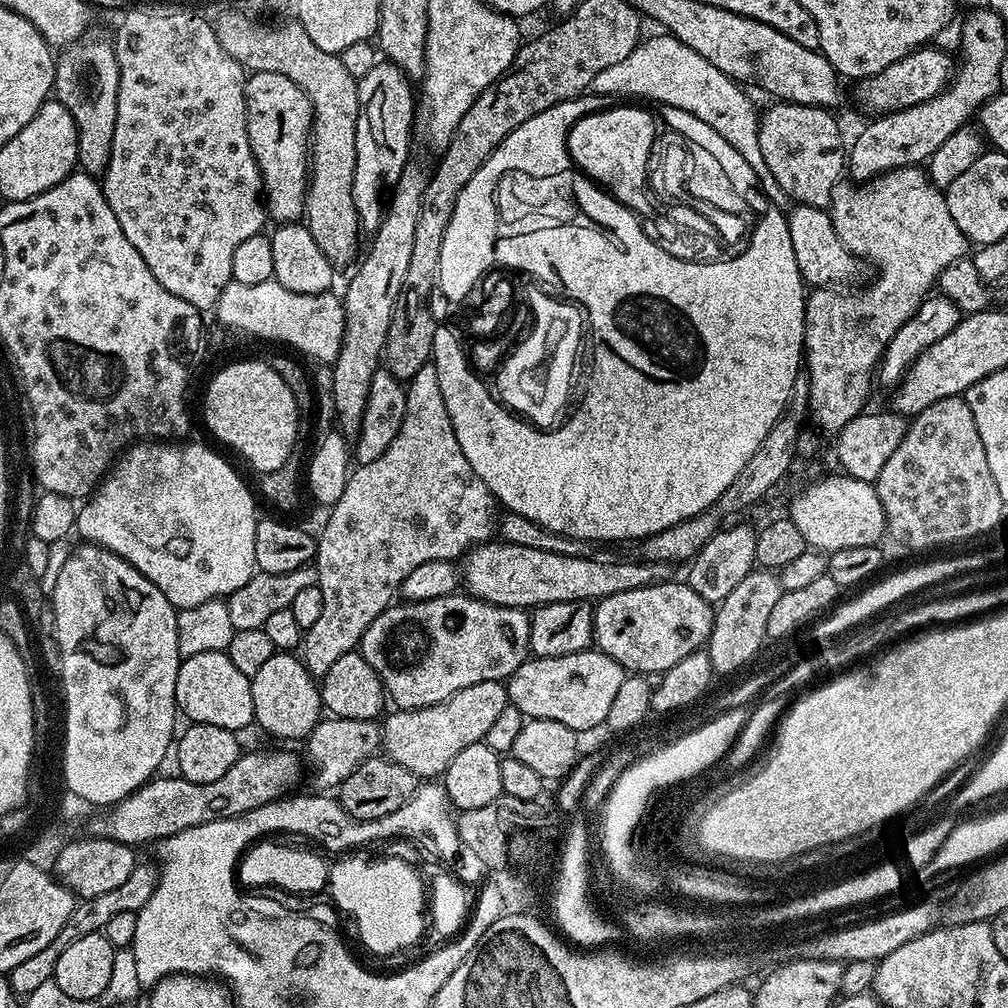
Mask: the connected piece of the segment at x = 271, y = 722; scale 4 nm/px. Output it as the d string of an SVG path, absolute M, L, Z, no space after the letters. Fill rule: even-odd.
M278 650L258 669L258 674L250 679L254 694L255 723L261 724L270 735L280 740L303 741L320 723L320 685L317 677L308 672L308 667L299 655Z

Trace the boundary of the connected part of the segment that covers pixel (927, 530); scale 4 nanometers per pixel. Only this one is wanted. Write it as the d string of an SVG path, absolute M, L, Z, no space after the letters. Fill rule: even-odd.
M963 396L942 398L911 417L901 444L882 466L874 483L878 502L882 502L887 535L908 548L940 548L943 544L972 540L998 527L1006 512L994 474L990 474L990 465L986 463L986 449L982 447L974 414L970 414Z

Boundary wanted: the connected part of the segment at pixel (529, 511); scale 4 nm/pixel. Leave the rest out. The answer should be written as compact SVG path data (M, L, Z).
M585 94L530 118L530 122L522 122L522 126L511 132L482 162L478 174L474 174L474 178L462 186L442 241L438 292L450 303L456 304L456 313L449 315L443 323L445 326L474 326L472 322L484 304L486 280L490 276L502 276L510 286L510 300L498 316L498 322L504 322L510 312L522 314L522 318L514 318L514 340L524 342L524 346L516 354L500 354L492 368L448 368L446 338L440 338L436 332L431 363L438 370L438 386L442 386L442 398L446 402L458 446L462 446L462 454L466 454L466 462L474 466L474 474L486 482L493 497L501 505L504 503L503 507L507 511L522 514L522 518L530 518L530 522L538 522L538 526L557 532L560 536L569 536L571 540L639 542L649 536L657 536L676 523L694 518L720 502L722 494L726 494L726 486L730 486L730 482L742 474L742 466L750 462L754 450L762 446L762 438L770 434L774 422L784 415L805 359L806 285L794 258L787 215L776 210L765 218L764 224L760 224L760 232L756 232L754 241L756 247L742 259L732 260L732 264L716 264L716 268L692 268L692 264L676 264L676 260L668 260L664 252L656 252L656 248L652 248L652 244L640 236L640 228L636 228L636 220L632 220L632 215L628 216L629 212L624 212L624 208L616 208L616 204L612 204L608 196L600 196L596 188L584 184L576 172L570 171L572 164L568 164L568 156L564 156L566 127L577 121L577 117L581 117L585 110L596 109L603 103L608 103L608 96Z

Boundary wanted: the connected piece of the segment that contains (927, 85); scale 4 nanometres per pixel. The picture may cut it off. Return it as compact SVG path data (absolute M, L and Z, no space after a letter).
M936 46L917 48L906 54L894 66L886 66L882 74L874 74L870 78L859 81L855 85L856 100L864 108L869 108L872 114L887 114L900 112L903 108L918 106L930 98L934 98L948 87L954 76L954 60Z

